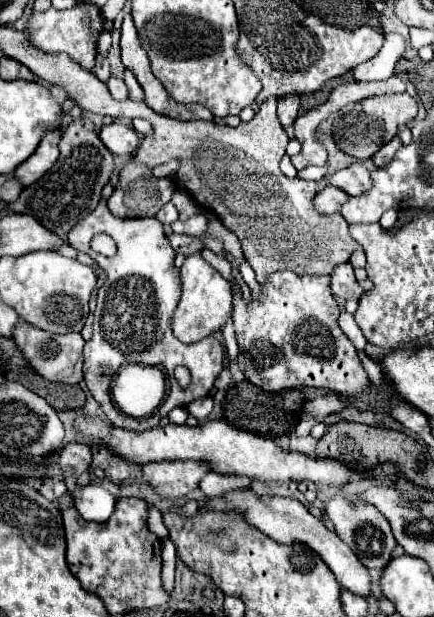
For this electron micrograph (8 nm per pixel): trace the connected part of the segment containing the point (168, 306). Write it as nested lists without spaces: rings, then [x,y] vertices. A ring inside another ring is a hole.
[[[101,200],[97,210],[93,210],[87,218],[77,222],[77,226],[69,232],[67,240],[71,240],[71,246],[75,250],[87,252],[107,272],[107,282],[99,288],[97,294],[93,338],[85,344],[83,350],[83,358],[85,358],[83,376],[89,392],[99,402],[109,422],[117,428],[125,428],[133,432],[149,430],[147,418],[141,422],[133,420],[131,416],[121,414],[121,410],[117,410],[117,406],[111,402],[111,394],[109,394],[111,378],[125,364],[161,366],[167,372],[169,394],[159,406],[161,418],[167,416],[177,406],[187,408],[193,400],[209,396],[215,378],[223,370],[225,348],[221,340],[213,334],[195,344],[183,344],[181,340],[175,338],[171,330],[171,318],[181,296],[181,282],[179,282],[179,270],[173,264],[175,250],[171,248],[163,232],[163,224],[157,218],[135,218],[135,220],[115,218],[109,212],[107,202]],[[99,232],[105,232],[115,240],[117,254],[113,258],[105,258],[91,250],[89,240],[93,238],[93,234]],[[177,366],[185,366],[191,372],[191,384],[187,388],[181,388],[173,378],[173,370]]]

